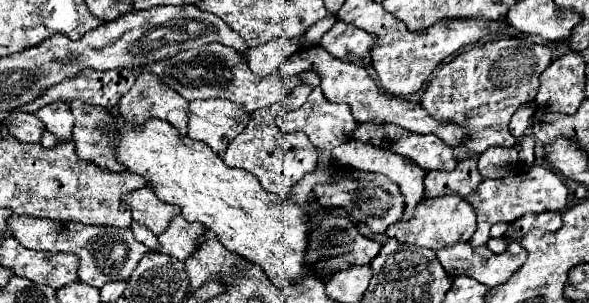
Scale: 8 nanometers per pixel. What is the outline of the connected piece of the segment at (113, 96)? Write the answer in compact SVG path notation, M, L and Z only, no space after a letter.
M85 68L81 70L77 76L73 78L67 78L59 84L55 84L53 88L45 90L37 100L17 108L17 112L37 112L37 108L45 106L45 104L51 104L53 100L65 100L65 102L71 102L71 100L85 100L87 104L95 104L95 106L103 106L103 108L113 108L119 98L129 92L129 88L135 84L135 72L133 70L127 70L127 68L117 68L117 70L93 70L93 68Z

